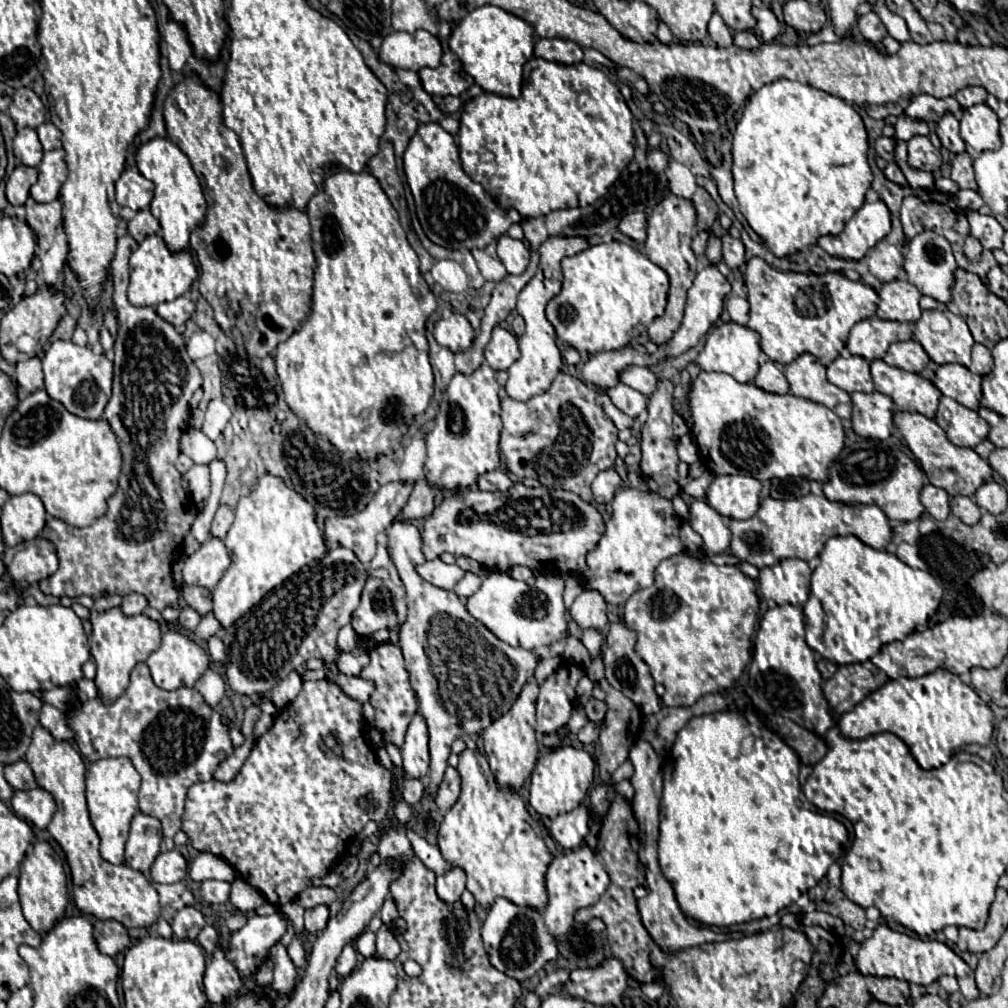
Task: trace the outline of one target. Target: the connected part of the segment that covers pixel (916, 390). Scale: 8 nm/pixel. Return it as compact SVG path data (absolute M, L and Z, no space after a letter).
M882 359L872 361L872 379L876 391L888 395L900 411L918 411L934 419L942 393L924 377L886 365Z

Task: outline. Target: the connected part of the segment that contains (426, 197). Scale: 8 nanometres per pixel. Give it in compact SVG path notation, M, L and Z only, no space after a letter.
M422 123L404 153L404 173L416 201L416 215L428 239L448 249L484 249L504 235L510 225L520 223L522 215L502 209L488 191L472 181L460 165L460 151L454 137L440 123Z

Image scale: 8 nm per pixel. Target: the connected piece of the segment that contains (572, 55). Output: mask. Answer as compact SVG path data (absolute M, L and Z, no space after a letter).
M538 39L534 47L534 55L542 57L546 61L556 61L556 63L580 63L582 61L582 49L578 43L570 39Z

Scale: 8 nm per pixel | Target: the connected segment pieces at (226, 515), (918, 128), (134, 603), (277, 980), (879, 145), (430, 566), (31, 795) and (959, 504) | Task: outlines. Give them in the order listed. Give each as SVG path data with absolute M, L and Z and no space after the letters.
M220 505L218 511L216 511L216 515L214 515L210 533L216 535L216 537L220 537L220 539L224 539L226 533L228 533L228 529L230 529L230 525L232 525L232 521L234 521L232 507L228 507L228 505Z
M906 115L898 117L898 123L894 127L896 127L896 139L900 139L900 141L908 141L914 135L928 135L930 133L928 123L920 121L920 119L906 117Z
M130 593L130 595L126 595L124 601L122 601L122 611L124 611L124 615L138 615L138 613L142 613L146 607L148 607L148 599L146 599L144 595L140 595L140 593Z
M276 943L270 949L268 959L274 963L274 989L280 993L288 993L296 985L296 967L282 943Z
M880 137L876 141L876 153L886 161L894 161L894 149L896 149L896 139L892 137Z
M432 559L432 561L418 565L416 573L424 581L428 581L440 589L452 589L464 577L464 571L458 565L446 565L440 559Z
M40 787L28 791L16 791L12 797L12 809L18 817L32 823L38 829L46 829L52 815L56 813L56 803L52 795Z
M956 495L950 499L950 507L952 507L952 513L962 519L966 525L976 525L980 521L980 507L970 499L970 497L964 497L964 495Z

